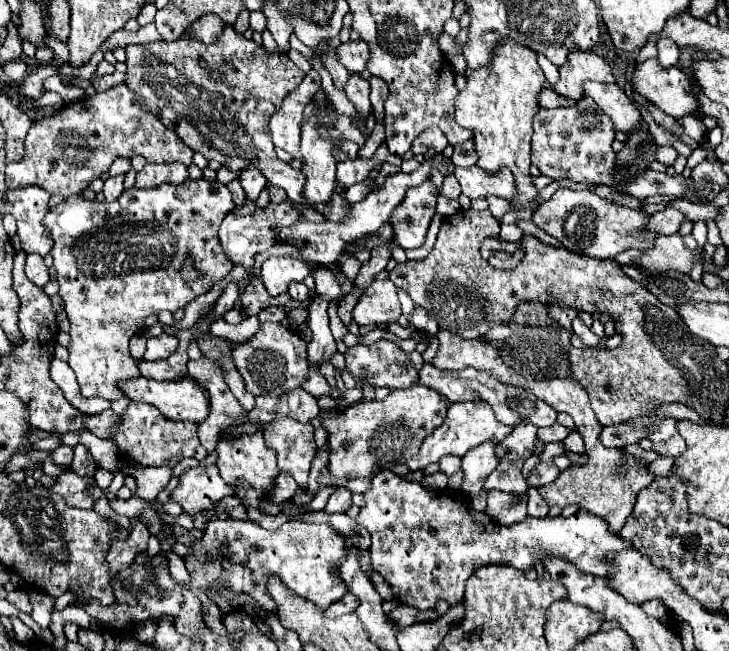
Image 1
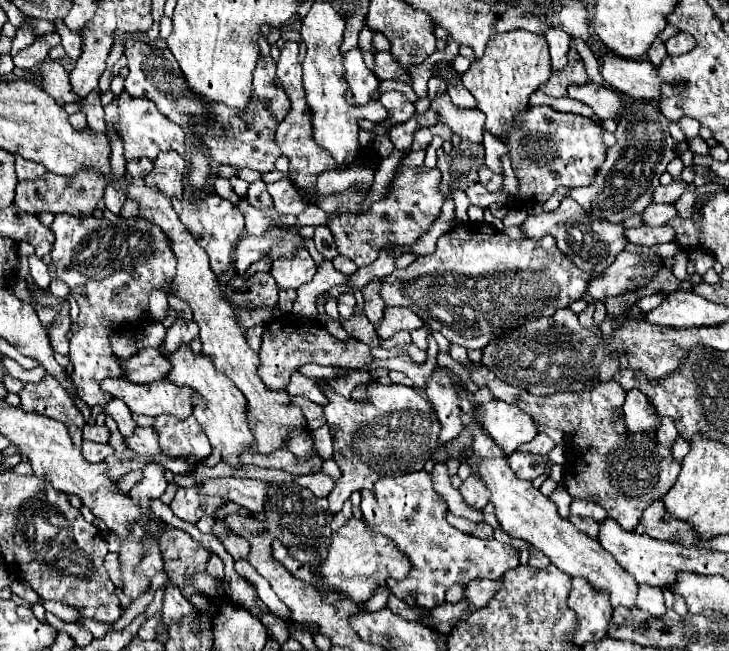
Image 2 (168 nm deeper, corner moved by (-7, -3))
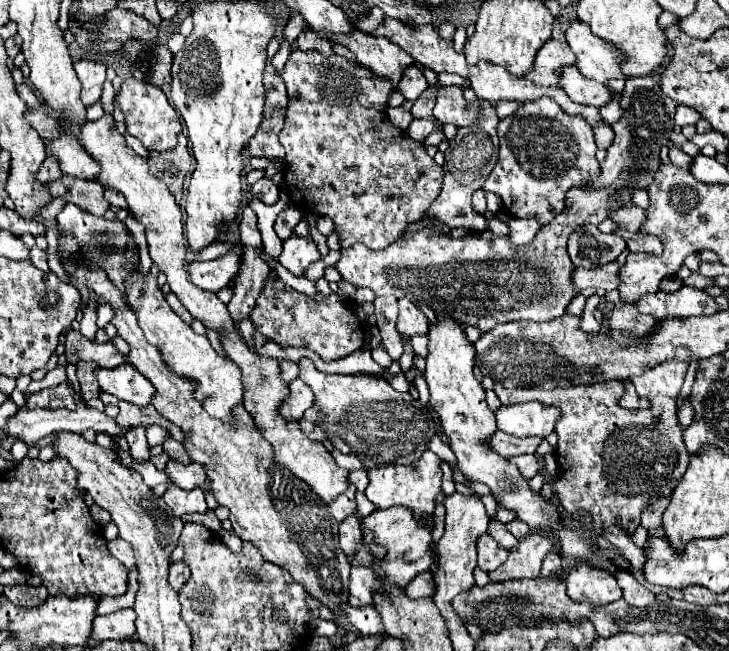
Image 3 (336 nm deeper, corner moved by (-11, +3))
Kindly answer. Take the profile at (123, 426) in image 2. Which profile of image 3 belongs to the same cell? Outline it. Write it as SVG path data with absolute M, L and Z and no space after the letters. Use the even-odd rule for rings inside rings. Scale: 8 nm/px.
M137 426L131 430L131 434L125 436L127 442L129 442L129 454L135 462L147 462L151 458L149 454L149 444L147 444L147 438L145 438L145 428L143 426Z

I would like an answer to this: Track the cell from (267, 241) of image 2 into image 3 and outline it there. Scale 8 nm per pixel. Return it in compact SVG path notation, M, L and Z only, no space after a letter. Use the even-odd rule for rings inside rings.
M229 252L209 262L191 262L187 268L189 282L193 282L201 290L219 292L237 274L237 264L239 264L237 252Z

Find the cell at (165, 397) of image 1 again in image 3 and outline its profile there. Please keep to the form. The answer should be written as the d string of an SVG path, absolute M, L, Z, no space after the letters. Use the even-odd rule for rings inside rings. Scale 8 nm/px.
M127 362L115 368L97 368L95 376L103 392L115 394L119 400L127 400L137 406L149 404L155 392L151 382L147 382L147 378Z

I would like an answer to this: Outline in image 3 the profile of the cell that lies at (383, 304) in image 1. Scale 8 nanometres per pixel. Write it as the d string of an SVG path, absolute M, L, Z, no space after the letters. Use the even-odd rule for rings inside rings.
M407 298L399 300L399 318L397 318L397 330L405 336L415 334L427 334L429 320L427 316Z

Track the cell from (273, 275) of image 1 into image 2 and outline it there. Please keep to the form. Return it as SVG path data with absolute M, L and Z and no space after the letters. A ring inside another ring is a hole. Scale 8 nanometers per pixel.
M303 248L303 252L295 256L295 260L273 260L273 266L271 266L271 276L275 278L279 290L303 286L313 280L315 272L317 272L317 266L311 254L307 252L307 248Z

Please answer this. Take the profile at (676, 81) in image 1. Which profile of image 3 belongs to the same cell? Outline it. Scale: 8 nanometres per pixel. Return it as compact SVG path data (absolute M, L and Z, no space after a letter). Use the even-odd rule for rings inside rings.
M571 20L571 26L565 32L567 44L577 56L577 68L583 76L595 82L607 82L611 78L621 78L619 74L619 54L609 42L603 42L591 32L591 28L581 20Z

